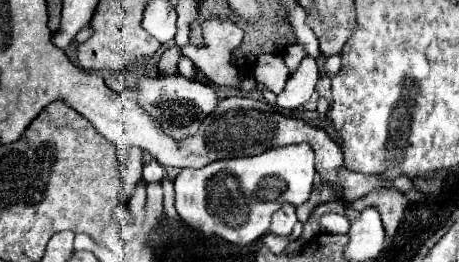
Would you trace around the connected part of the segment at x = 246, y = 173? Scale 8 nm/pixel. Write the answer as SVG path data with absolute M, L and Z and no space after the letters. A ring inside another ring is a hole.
M291 144L281 148L271 148L257 156L243 156L243 158L225 158L215 160L199 170L183 168L175 178L175 208L179 216L193 228L201 230L203 234L217 234L227 242L245 246L263 236L269 228L271 216L277 210L277 204L293 204L299 206L309 200L313 190L315 178L315 152L307 144Z

